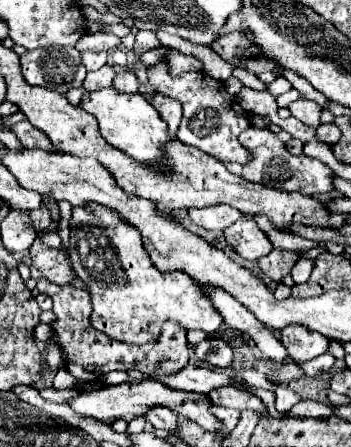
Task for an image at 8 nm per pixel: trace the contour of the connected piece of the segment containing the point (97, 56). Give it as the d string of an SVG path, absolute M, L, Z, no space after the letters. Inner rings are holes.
M82 52L86 70L100 70L106 64L106 52Z

